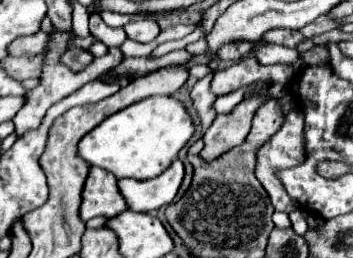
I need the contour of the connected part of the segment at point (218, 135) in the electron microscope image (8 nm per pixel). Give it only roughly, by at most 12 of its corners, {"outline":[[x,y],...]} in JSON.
{"outline":[[244,98],[218,114],[204,134],[204,160],[214,160],[248,136],[260,98]]}

